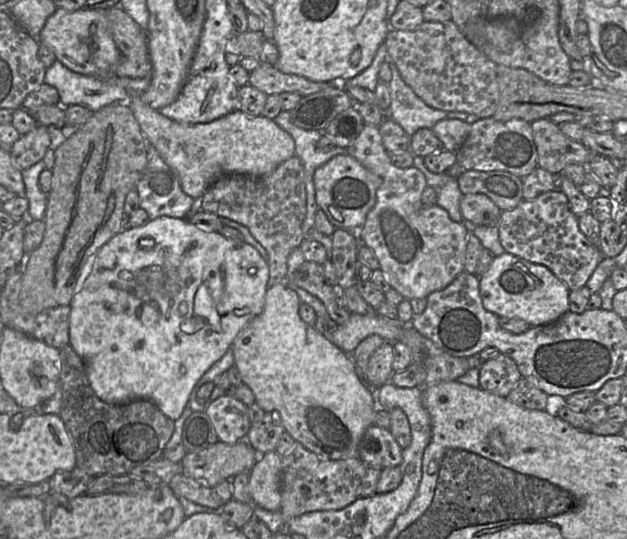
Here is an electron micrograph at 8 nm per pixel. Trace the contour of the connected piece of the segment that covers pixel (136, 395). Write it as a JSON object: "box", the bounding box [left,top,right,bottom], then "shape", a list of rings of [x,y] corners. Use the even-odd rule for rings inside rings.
{"box":[69,216,268,421],"shape":[[[160,216],[141,227],[124,227],[93,256],[92,269],[83,288],[73,295],[69,304],[69,345],[83,360],[90,386],[99,399],[112,405],[126,404],[135,400],[149,400],[164,415],[175,421],[187,406],[195,384],[232,347],[235,338],[243,328],[262,312],[268,279],[268,263],[253,246],[243,240],[227,239],[218,232],[202,231],[187,219]],[[145,238],[154,240],[155,244],[152,248],[140,247],[139,241]]]}

